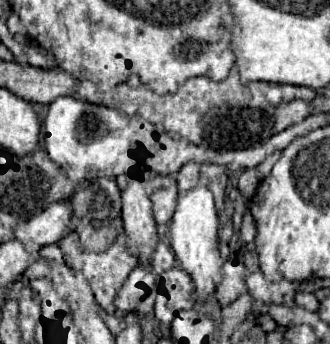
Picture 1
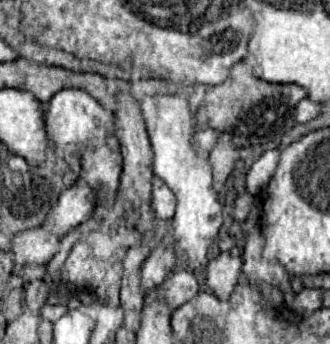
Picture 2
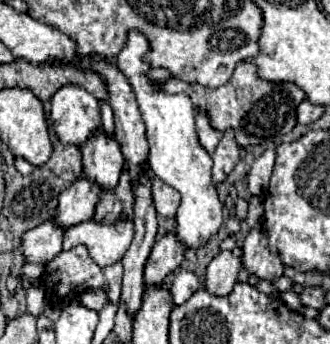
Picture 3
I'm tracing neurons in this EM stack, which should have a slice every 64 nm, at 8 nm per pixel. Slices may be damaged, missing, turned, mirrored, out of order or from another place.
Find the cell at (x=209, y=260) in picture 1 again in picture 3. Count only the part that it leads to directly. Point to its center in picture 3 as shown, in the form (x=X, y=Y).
(x=175, y=157)

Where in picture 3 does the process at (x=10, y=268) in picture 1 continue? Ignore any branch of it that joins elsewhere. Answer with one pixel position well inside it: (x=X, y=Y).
(x=40, y=246)

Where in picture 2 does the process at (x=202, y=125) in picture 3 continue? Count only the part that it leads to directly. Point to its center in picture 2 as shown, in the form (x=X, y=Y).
(x=204, y=138)

